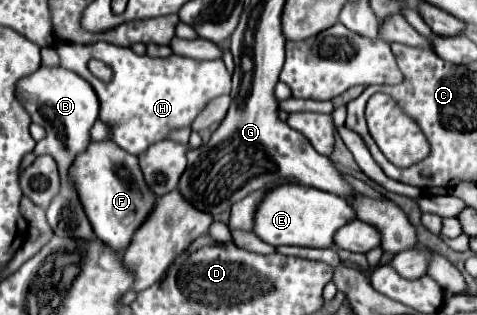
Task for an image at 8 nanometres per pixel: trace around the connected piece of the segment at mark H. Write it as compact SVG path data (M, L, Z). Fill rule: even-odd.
M107 42L89 44L87 48L77 44L55 44L53 48L59 54L59 66L79 74L97 92L101 102L99 120L111 128L109 140L133 156L139 156L153 142L165 140L173 130L191 128L197 114L211 100L231 92L231 74L223 60L199 62L177 54L171 54L169 58L145 58L135 54L131 48L119 48ZM91 58L111 66L111 82L103 82L89 72L87 62Z

